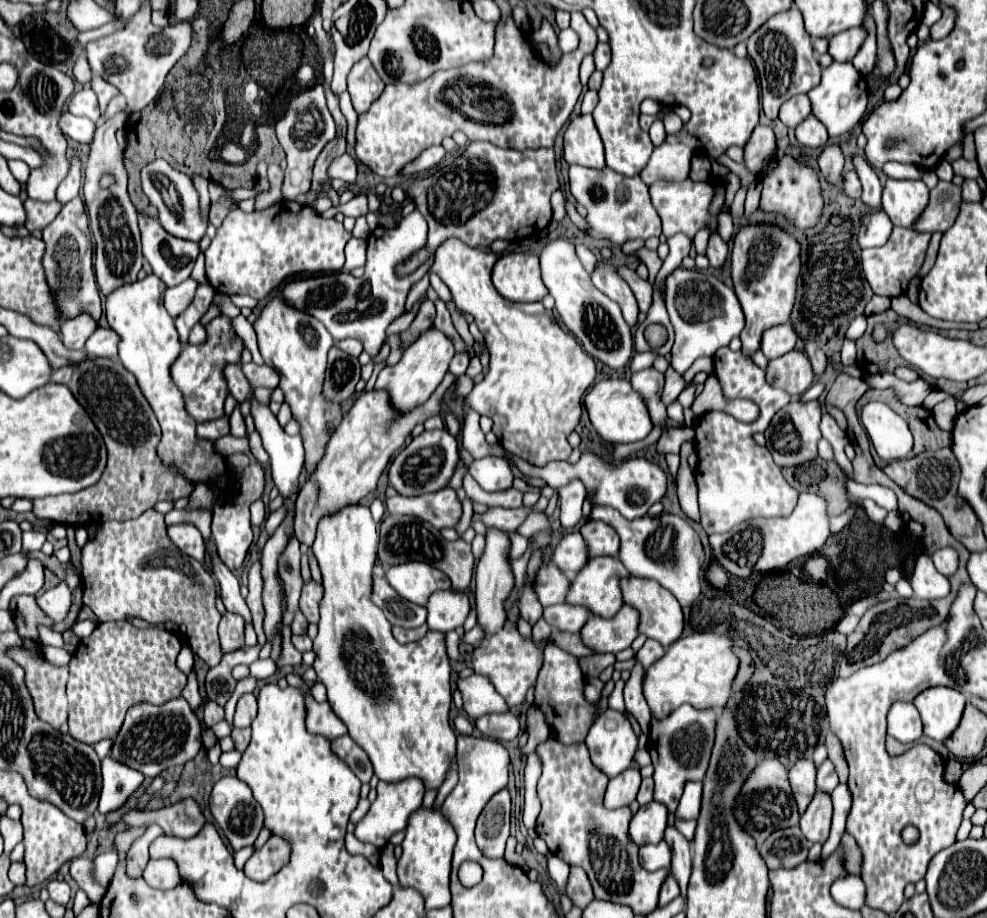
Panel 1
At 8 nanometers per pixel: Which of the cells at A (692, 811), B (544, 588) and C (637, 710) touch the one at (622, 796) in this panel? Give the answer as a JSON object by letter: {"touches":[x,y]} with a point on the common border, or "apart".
{"A":"apart","B":"apart","C":"apart"}

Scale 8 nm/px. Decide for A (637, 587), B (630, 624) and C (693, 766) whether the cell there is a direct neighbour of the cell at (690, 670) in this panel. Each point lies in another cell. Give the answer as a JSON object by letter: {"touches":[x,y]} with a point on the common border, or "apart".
{"A":{"touches":[673,642]},"B":"apart","C":{"touches":[688,704]}}

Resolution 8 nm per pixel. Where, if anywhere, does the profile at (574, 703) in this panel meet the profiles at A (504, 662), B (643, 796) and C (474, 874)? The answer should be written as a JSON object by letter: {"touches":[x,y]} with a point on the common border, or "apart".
{"A":{"touches":[539,670]},"B":"apart","C":"apart"}

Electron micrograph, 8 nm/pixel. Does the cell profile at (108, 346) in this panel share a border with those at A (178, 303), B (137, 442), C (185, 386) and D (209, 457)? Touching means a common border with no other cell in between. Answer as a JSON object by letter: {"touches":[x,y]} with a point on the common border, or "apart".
{"A":"apart","B":{"touches":[104,357]},"C":"apart","D":{"touches":[117,340]}}

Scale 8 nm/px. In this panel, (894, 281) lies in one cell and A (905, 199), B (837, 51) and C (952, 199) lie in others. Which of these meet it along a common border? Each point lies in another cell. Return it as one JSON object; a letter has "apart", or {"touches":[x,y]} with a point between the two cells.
{"A":{"touches":[902,227]},"B":"apart","C":{"touches":[920,231]}}

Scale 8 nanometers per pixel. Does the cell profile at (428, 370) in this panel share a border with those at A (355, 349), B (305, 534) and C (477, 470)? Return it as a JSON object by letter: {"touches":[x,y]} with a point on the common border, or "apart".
{"A":"apart","B":{"touches":[412,407]},"C":"apart"}

